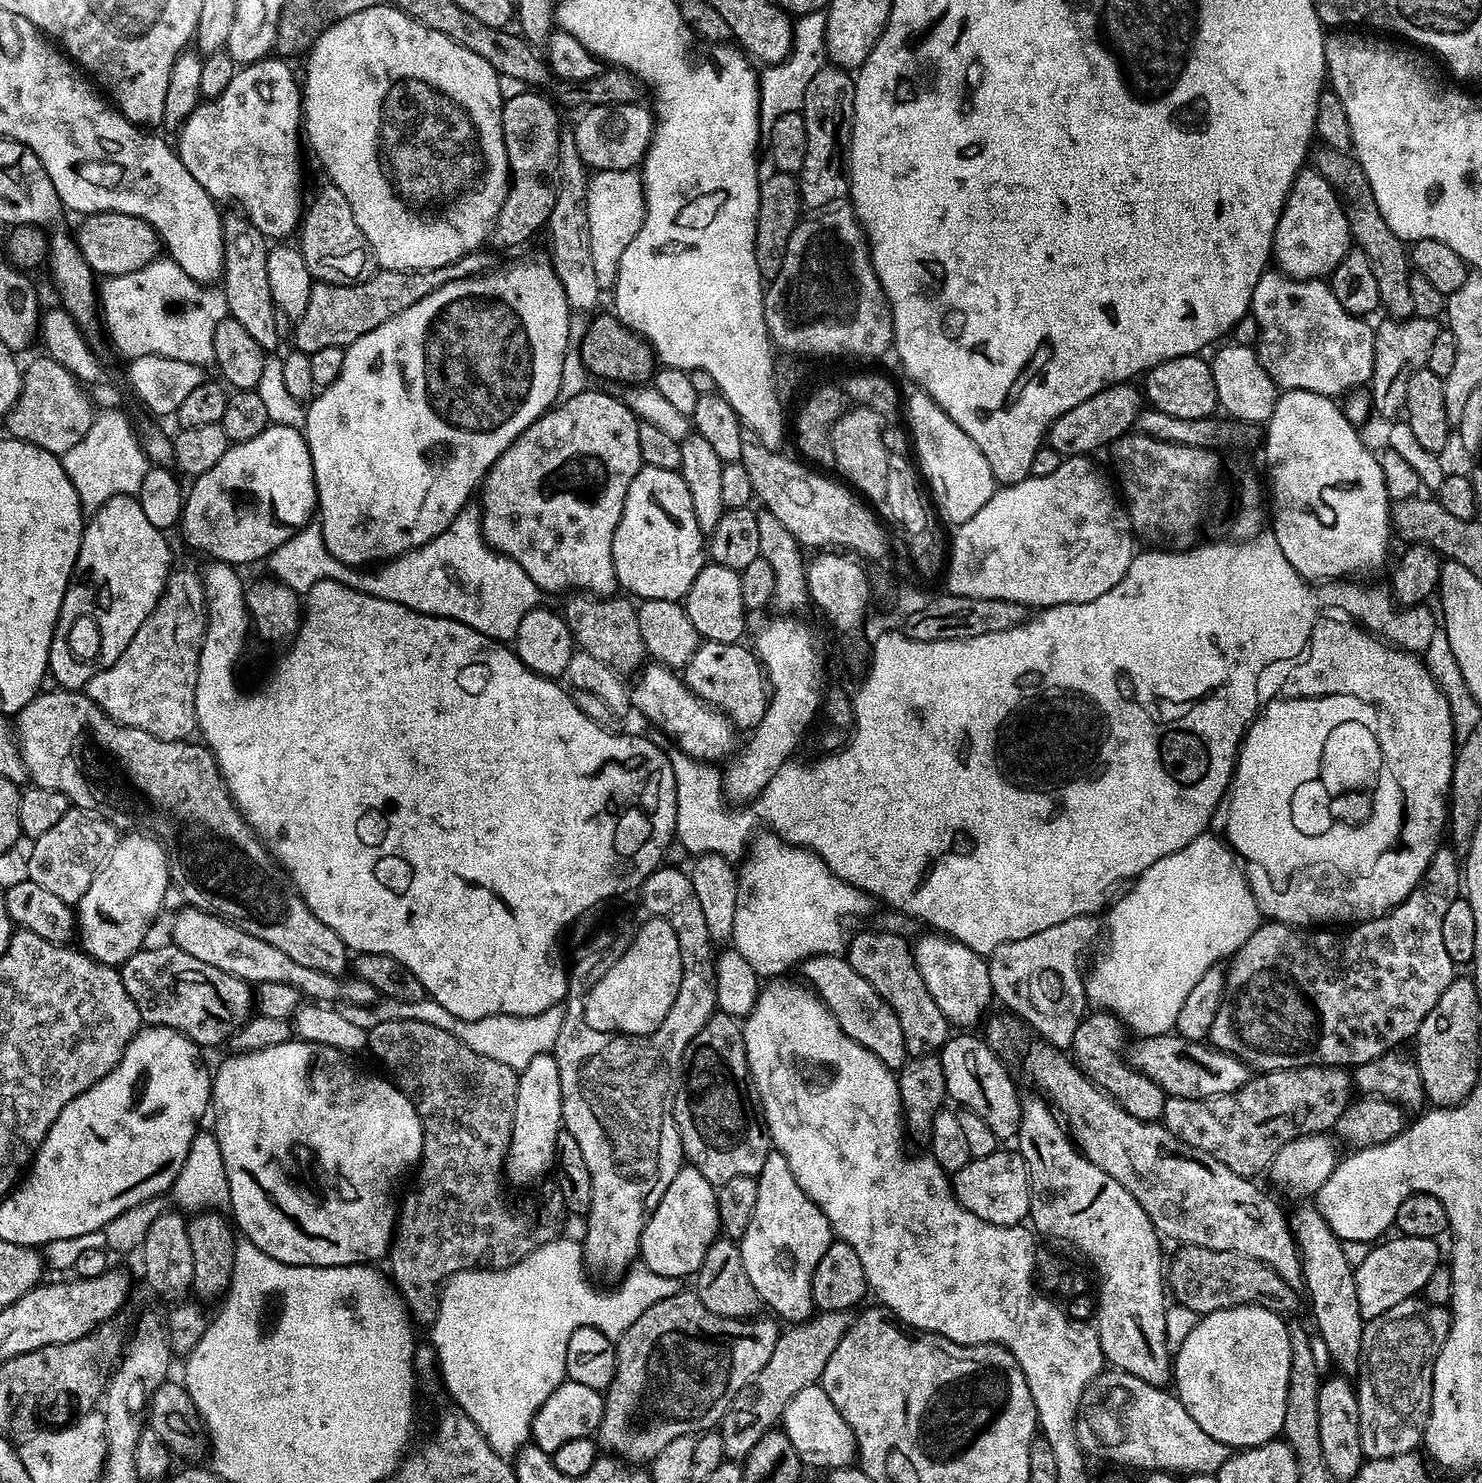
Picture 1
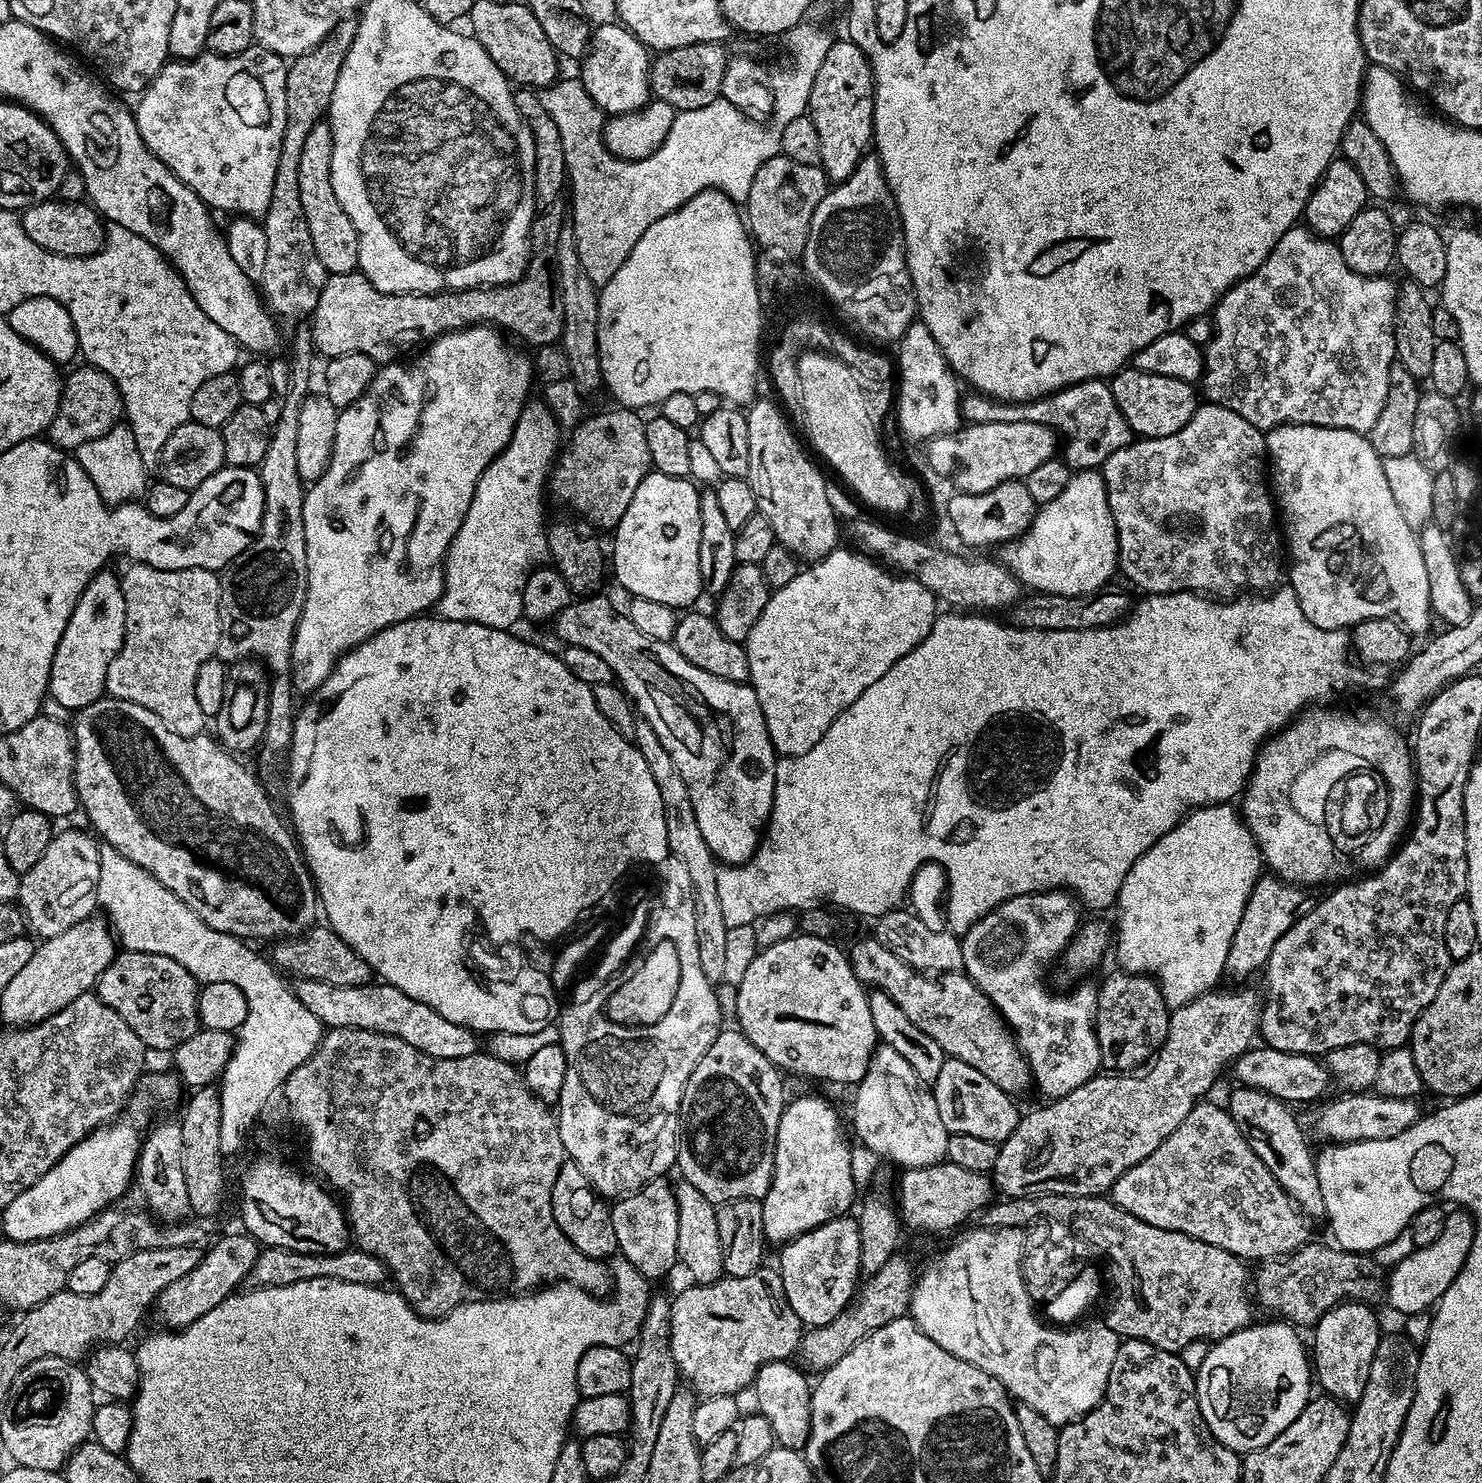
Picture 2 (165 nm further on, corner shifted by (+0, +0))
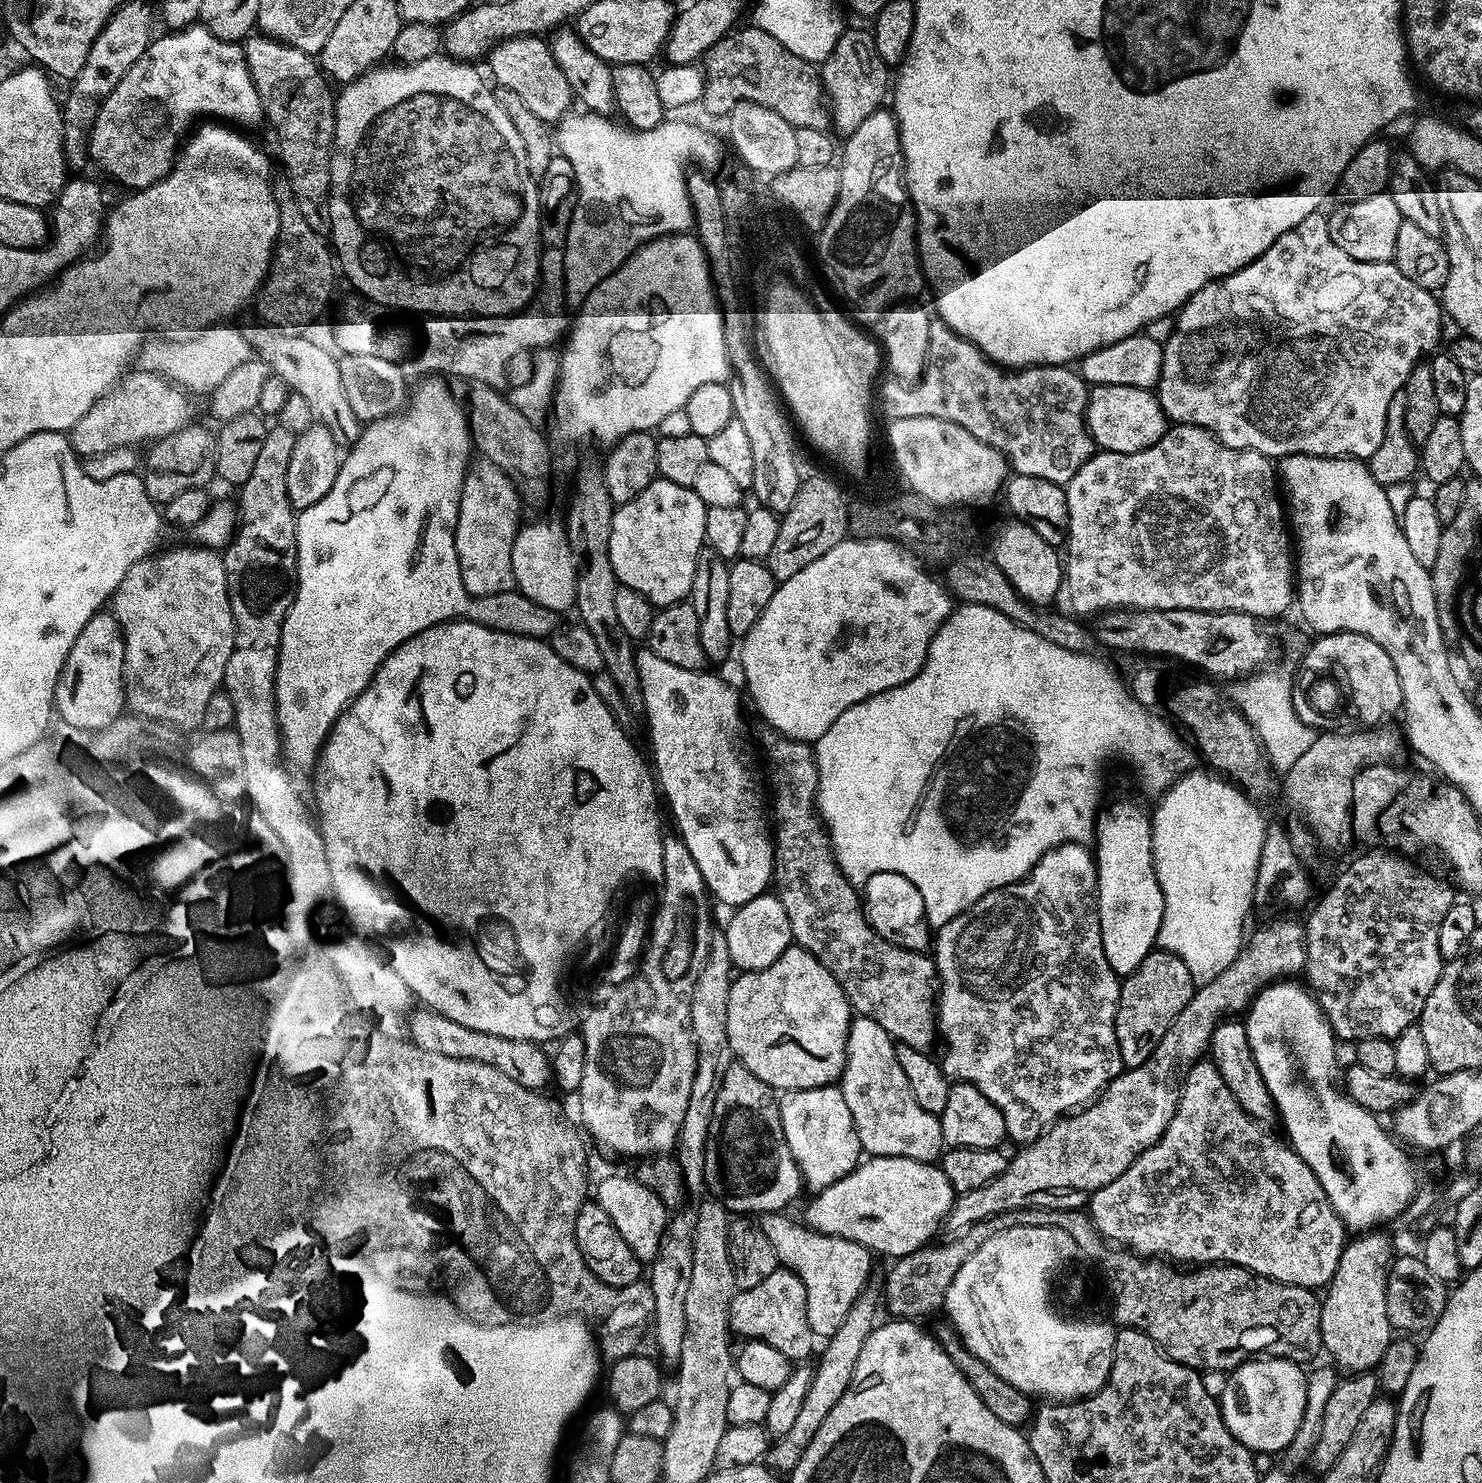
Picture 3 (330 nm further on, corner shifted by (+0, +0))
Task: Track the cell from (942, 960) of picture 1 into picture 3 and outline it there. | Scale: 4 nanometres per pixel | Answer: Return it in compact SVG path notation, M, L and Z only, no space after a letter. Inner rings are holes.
M873 872L867 879L864 888L862 884L862 903L868 925L894 946L924 952L930 944L930 925L924 919L924 903L918 886L897 872Z

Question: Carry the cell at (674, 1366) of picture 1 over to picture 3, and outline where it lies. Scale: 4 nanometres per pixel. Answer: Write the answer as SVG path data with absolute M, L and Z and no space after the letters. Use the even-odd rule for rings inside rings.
M783 1266L766 1274L758 1286L737 1291L728 1305L728 1327L740 1338L761 1340L774 1346L774 1350L782 1350L789 1362L804 1362L808 1355L813 1355L814 1337L806 1318L806 1286Z

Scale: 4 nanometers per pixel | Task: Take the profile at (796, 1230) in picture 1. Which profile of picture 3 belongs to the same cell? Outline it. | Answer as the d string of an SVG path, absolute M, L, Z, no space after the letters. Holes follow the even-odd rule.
M827 1084L821 1088L810 1090L796 1090L795 1092L784 1092L779 1097L780 1121L786 1142L790 1146L790 1154L794 1154L794 1162L800 1171L800 1179L809 1193L815 1194L826 1190L838 1178L846 1178L860 1163L862 1149L860 1139L854 1126L854 1118L850 1118L850 1109L846 1106L846 1098L842 1098L842 1090L836 1084Z

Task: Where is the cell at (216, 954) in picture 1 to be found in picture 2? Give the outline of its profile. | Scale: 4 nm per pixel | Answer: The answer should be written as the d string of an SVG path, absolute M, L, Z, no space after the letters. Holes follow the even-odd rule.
M300 978L295 983L298 1001L328 1028L361 1028L390 1034L436 1058L462 1058L478 1051L478 1036L472 1029L458 1026L458 1022L450 1018L442 1018L438 1010L410 998L392 984L373 982L366 986L334 986L314 978Z

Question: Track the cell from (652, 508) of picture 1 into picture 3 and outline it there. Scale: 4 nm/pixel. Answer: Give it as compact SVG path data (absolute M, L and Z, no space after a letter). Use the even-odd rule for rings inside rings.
M659 478L646 486L642 494L619 505L613 511L610 526L610 566L614 566L617 581L623 587L632 588L642 594L653 606L687 601L692 594L694 570L700 557L700 549L706 544L704 531L707 513L708 508L693 488L678 486L678 482Z

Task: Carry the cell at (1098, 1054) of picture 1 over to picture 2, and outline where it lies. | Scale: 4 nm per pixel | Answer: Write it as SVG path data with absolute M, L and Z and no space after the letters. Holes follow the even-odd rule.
M1116 970L1113 976L1106 977L1098 984L1096 993L1096 1037L1101 1065L1116 1074L1128 1074L1147 1065L1166 1038L1169 1015L1159 983L1151 976Z

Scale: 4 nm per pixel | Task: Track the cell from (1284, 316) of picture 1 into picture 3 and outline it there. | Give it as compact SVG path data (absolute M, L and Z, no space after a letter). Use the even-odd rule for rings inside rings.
M1323 211L1302 218L1294 230L1282 234L1270 250L1266 250L1254 262L1242 270L1210 282L1185 302L1175 317L1175 328L1163 342L1164 357L1158 383L1158 399L1169 421L1176 424L1196 424L1207 428L1226 446L1249 448L1269 458L1285 456L1346 456L1367 461L1382 446L1388 428L1388 411L1392 399L1401 395L1411 372L1425 359L1427 352L1436 348L1440 340L1440 327L1446 322L1446 313L1437 293L1427 292L1414 282L1395 262L1366 262L1350 258L1336 240L1333 225L1328 225Z

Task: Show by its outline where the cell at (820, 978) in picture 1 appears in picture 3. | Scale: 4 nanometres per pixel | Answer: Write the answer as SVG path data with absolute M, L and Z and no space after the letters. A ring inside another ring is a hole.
M799 946L789 947L776 962L765 969L741 971L730 986L730 1003L726 1005L726 1034L730 1034L733 1057L756 1078L762 1078L774 1090L795 1092L836 1084L844 1072L848 1027L854 1009L842 986L814 954Z

